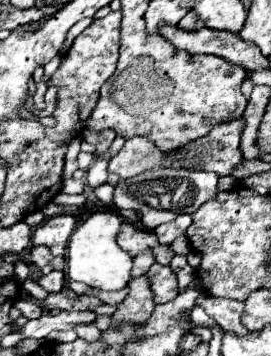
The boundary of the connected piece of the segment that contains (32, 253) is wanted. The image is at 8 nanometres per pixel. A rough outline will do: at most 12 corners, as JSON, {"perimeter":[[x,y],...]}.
{"perimeter":[[31,246],[27,260],[43,268],[65,270],[65,258],[45,246]]}

